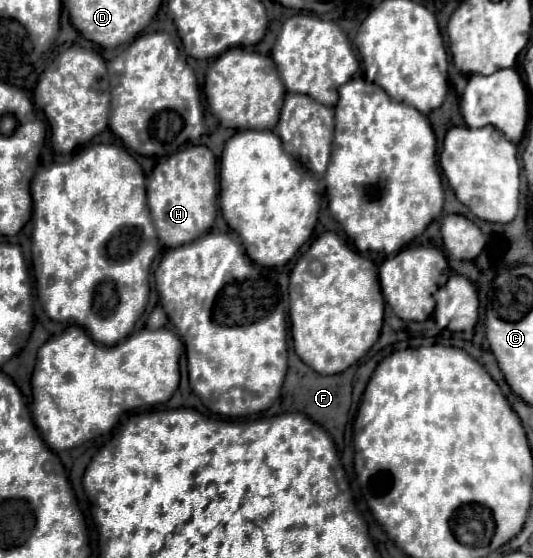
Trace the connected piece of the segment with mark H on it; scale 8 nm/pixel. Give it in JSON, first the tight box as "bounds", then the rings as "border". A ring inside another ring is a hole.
{"bounds":[147,145,217,248],"border":[[[204,145],[185,146],[157,164],[147,182],[147,204],[163,246],[175,248],[211,230],[217,216],[217,160]]]}

